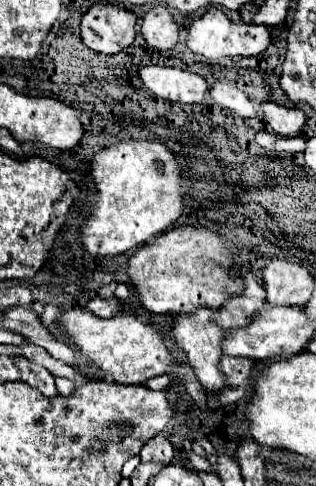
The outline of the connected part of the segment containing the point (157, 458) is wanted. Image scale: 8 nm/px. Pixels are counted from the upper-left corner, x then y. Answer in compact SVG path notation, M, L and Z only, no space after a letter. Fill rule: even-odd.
M155 436L151 438L143 450L141 450L141 462L157 462L157 464L169 464L173 460L173 446L167 438Z

